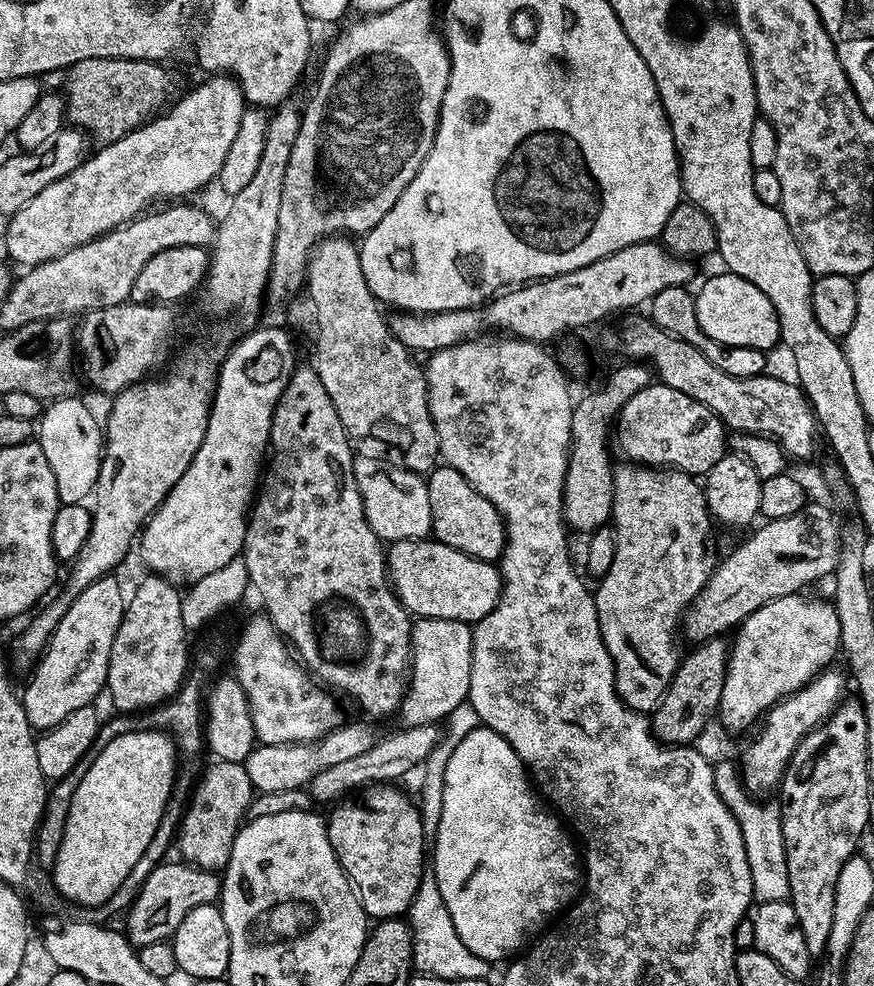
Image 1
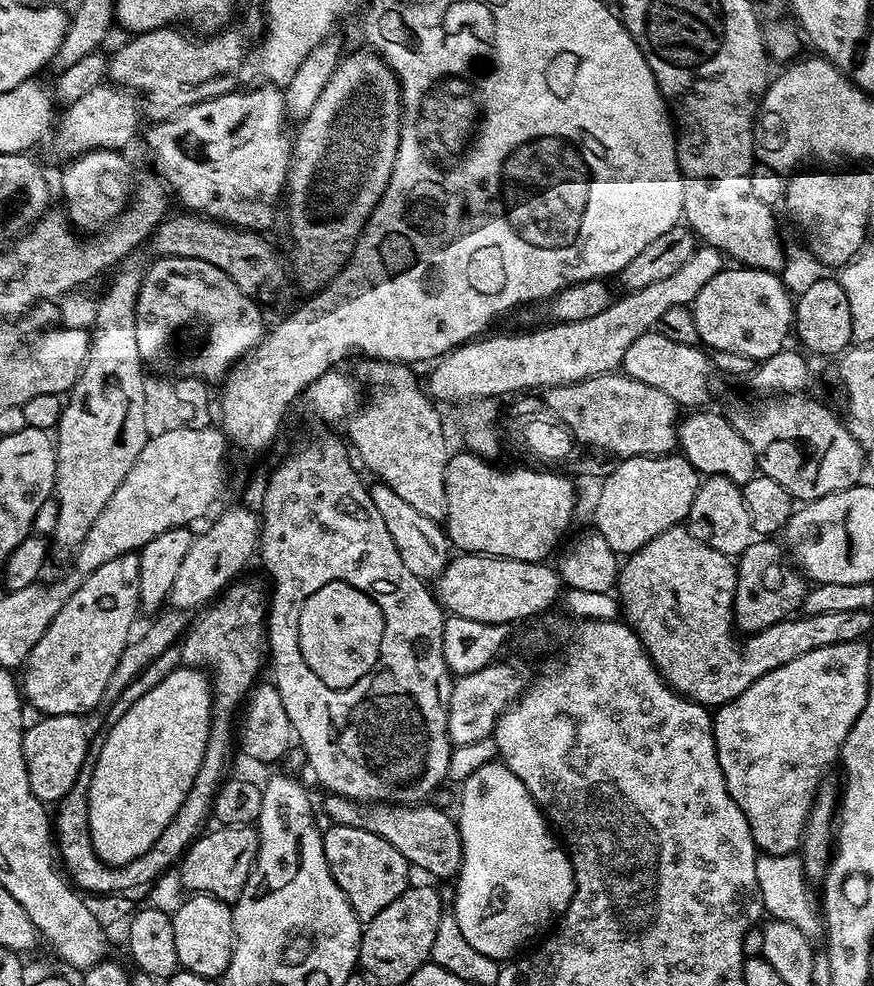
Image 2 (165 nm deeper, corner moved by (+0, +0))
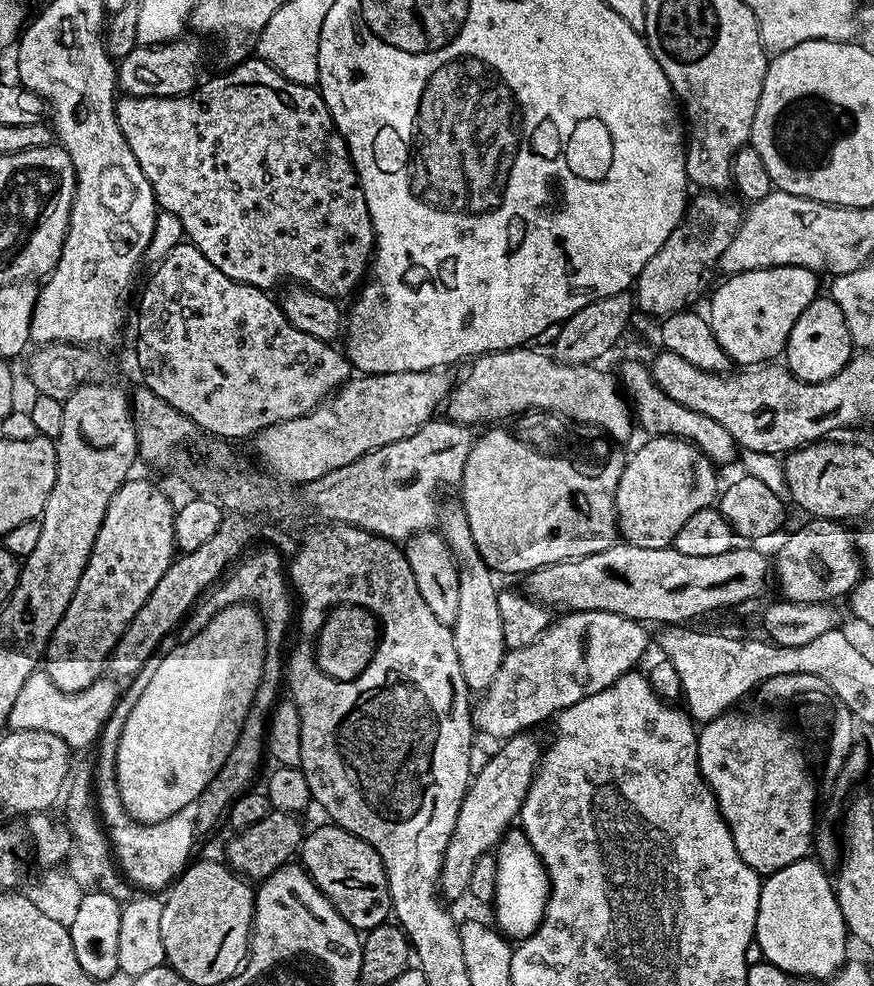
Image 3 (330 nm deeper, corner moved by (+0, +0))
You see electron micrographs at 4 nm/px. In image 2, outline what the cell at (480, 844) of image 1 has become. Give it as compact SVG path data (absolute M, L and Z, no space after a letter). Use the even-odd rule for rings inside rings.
M503 762L478 766L478 770L474 770L474 774L463 781L461 788L464 789L460 792L458 823L464 861L460 875L454 880L454 917L464 939L478 954L504 962L515 957L527 940L534 939L543 924L551 925L570 906L572 895L576 893L572 859L557 833L550 827L536 797L528 793L523 782Z

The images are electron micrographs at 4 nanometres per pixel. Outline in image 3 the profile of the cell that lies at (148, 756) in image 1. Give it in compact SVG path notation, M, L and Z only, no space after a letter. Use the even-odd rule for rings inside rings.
M235 604L210 618L202 630L190 642L180 644L174 650L163 653L158 662L158 670L150 677L146 690L134 702L134 710L130 710L130 718L126 718L126 726L122 726L122 736L118 738L116 751L116 794L120 797L120 805L124 811L139 824L161 824L164 819L169 819L175 812L184 810L188 804L196 799L208 788L212 780L222 770L226 758L230 758L230 750L238 742L238 734L246 722L246 714L254 702L254 694L258 690L258 682L264 673L264 620L260 613L251 604Z

